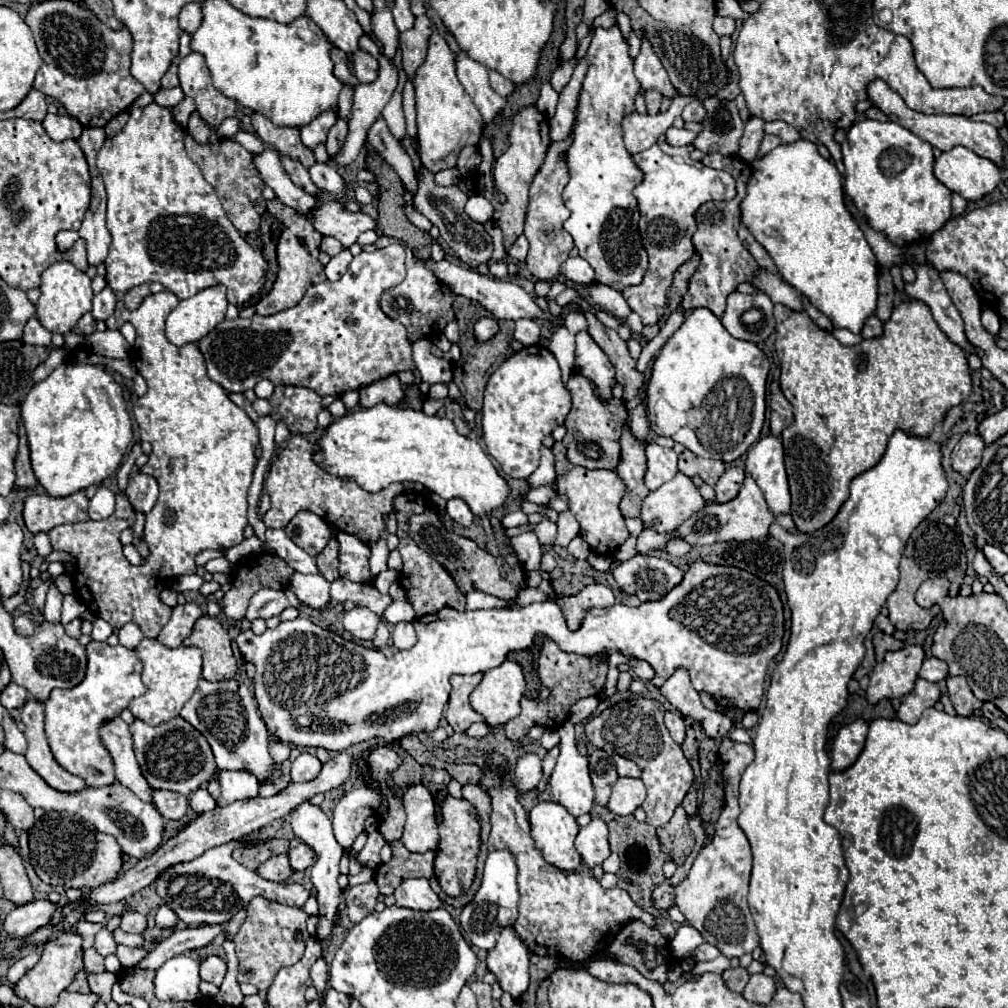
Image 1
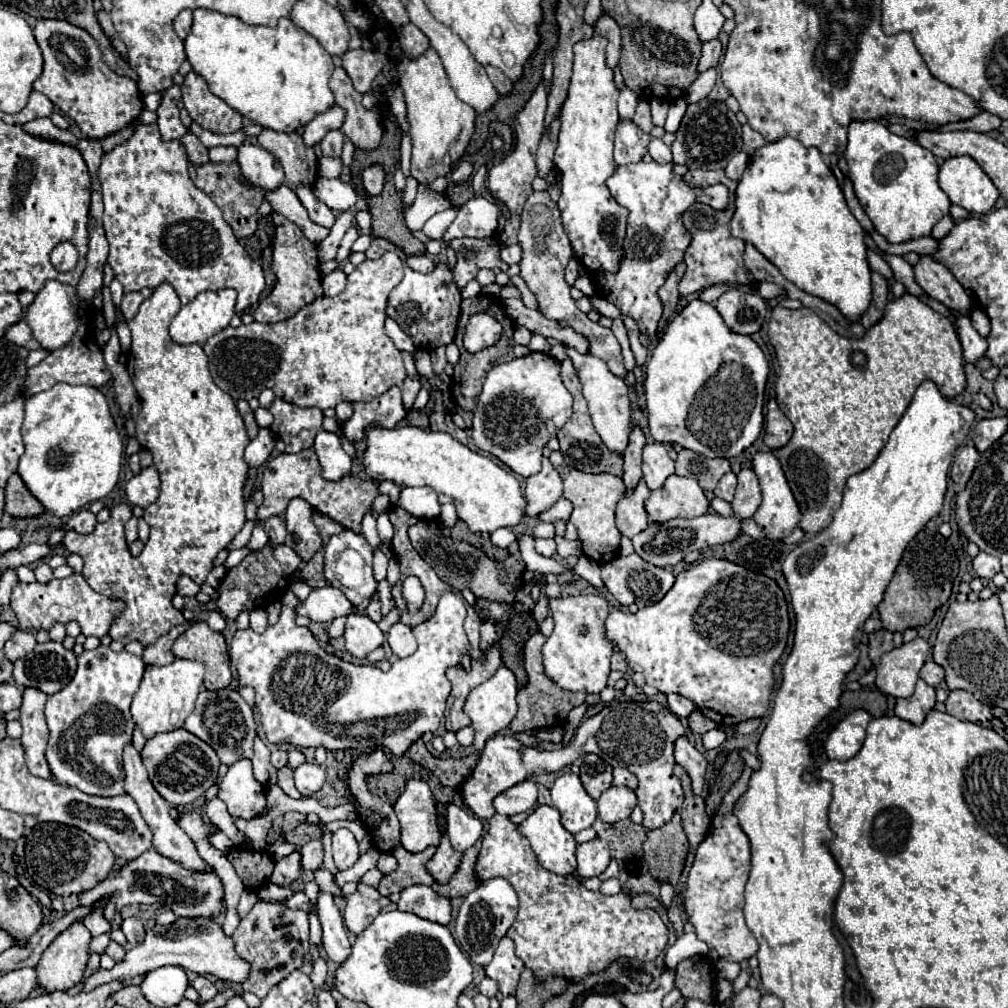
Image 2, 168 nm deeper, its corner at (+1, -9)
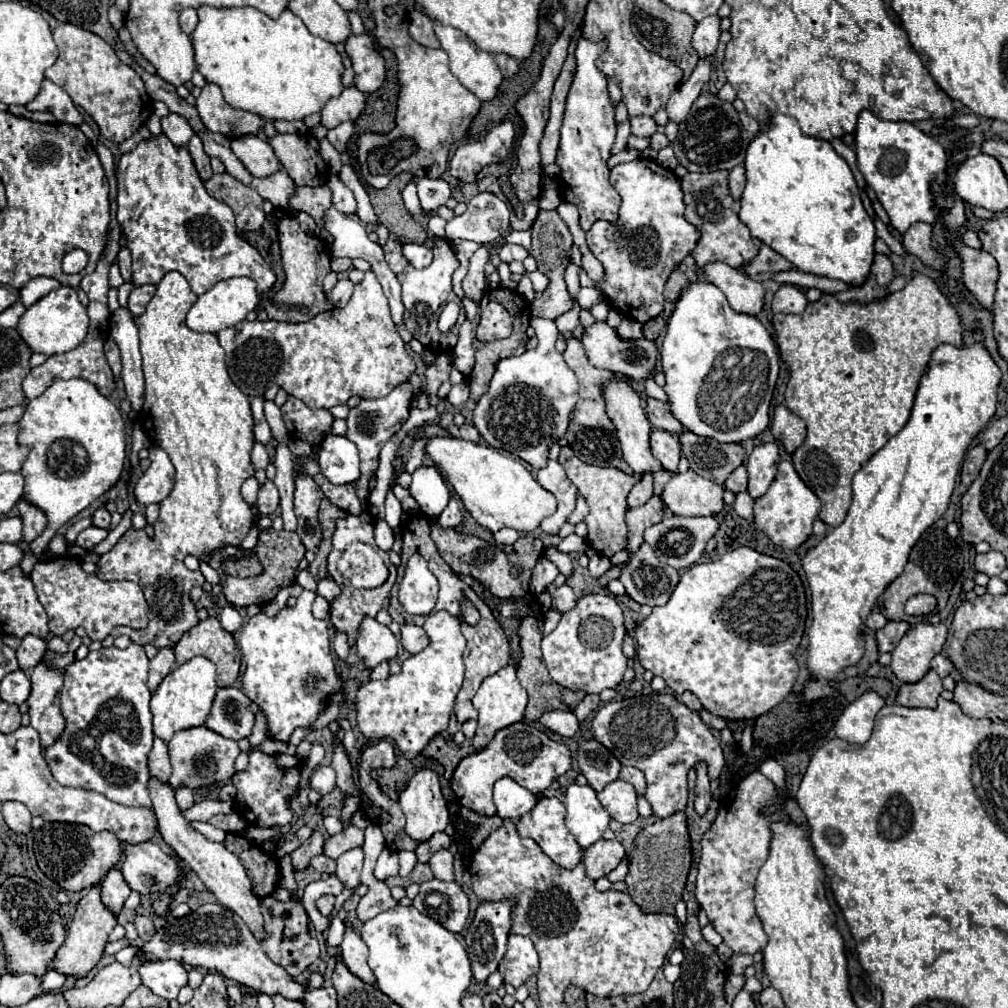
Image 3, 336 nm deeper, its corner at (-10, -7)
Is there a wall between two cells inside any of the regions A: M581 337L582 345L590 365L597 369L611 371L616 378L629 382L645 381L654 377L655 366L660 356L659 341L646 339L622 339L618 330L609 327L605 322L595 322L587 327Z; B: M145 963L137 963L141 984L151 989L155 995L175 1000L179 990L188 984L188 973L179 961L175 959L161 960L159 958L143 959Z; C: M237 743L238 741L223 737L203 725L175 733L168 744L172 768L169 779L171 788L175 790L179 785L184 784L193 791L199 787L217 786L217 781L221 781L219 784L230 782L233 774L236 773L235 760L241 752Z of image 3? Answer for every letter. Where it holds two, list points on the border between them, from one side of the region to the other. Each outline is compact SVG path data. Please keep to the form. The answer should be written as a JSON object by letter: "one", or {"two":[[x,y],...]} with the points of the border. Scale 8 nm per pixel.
{"A":"one","B":"one","C":"one"}

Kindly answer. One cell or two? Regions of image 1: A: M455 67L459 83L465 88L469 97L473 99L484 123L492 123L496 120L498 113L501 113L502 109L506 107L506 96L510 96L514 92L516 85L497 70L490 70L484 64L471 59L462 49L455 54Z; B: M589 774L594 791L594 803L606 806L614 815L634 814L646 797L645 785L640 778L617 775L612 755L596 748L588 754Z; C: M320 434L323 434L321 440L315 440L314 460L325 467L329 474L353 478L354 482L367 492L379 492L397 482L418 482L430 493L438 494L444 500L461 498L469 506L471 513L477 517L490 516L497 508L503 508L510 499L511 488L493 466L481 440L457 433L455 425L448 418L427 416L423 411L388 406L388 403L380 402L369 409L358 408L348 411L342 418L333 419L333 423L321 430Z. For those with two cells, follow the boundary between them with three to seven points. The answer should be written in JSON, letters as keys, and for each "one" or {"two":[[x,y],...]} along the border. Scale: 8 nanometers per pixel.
{"A":{"two":[[488,69],[489,84],[505,97]]},"B":{"two":[[620,777],[612,784],[606,805]]},"C":"one"}

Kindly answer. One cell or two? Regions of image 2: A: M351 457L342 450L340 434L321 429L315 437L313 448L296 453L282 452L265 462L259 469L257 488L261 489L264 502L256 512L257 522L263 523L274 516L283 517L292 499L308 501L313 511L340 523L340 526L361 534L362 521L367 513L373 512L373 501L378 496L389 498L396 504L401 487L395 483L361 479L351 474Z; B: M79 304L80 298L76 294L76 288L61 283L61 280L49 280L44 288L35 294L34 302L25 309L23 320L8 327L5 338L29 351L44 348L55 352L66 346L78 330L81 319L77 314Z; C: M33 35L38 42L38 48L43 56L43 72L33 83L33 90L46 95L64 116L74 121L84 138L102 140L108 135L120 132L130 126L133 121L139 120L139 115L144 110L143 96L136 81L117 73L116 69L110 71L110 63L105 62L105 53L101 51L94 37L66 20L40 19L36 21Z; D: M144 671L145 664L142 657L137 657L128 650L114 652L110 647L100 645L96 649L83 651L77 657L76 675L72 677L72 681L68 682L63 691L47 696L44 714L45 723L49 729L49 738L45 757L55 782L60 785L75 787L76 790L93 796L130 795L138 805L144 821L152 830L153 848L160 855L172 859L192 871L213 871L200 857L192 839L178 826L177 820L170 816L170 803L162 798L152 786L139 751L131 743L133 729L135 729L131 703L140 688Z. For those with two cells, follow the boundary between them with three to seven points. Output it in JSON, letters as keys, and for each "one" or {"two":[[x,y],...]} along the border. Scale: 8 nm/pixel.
{"A":{"two":[[313,447],[321,466],[321,474],[325,478],[335,480],[344,474],[350,474]]},"B":{"two":[[23,320],[29,326],[31,334],[41,347]]},"C":"one","D":{"two":[[130,742],[123,747],[121,752],[121,764],[124,773],[123,789],[125,793]]}}

